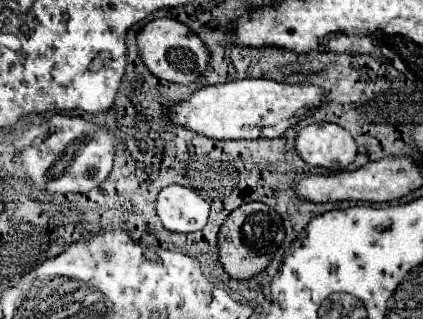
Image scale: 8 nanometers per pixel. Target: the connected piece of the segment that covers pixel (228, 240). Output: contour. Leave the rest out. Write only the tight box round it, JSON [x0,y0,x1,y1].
[219,203,285,279]

